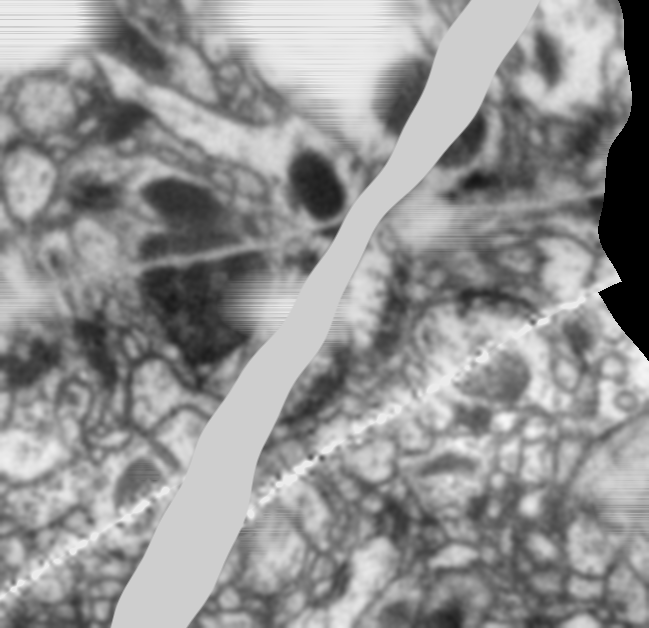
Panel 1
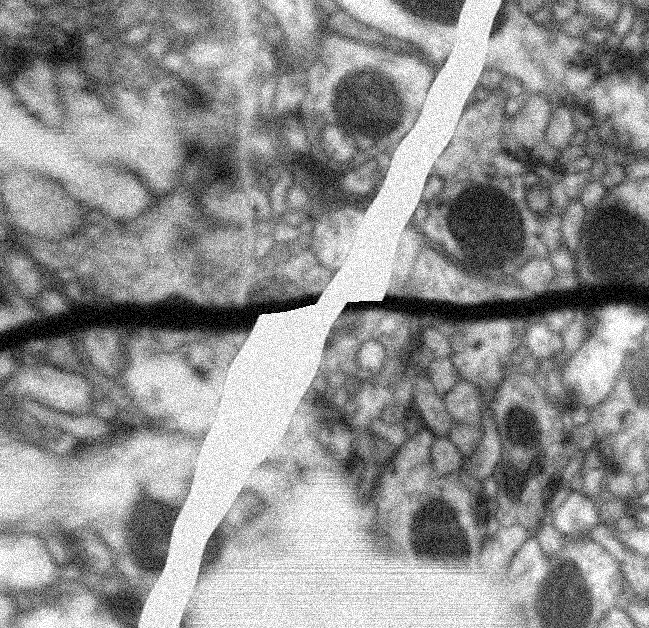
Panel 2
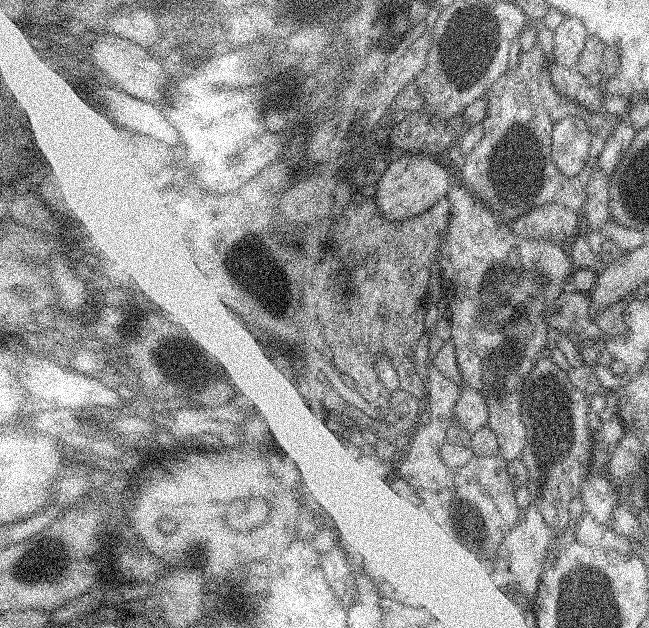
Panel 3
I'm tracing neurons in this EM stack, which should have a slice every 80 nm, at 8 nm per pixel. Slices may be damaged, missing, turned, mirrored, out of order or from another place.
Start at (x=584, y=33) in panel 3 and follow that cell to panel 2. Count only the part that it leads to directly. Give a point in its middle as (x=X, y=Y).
(x=530, y=126)

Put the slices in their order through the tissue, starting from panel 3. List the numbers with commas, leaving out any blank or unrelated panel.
3, 2, 1

